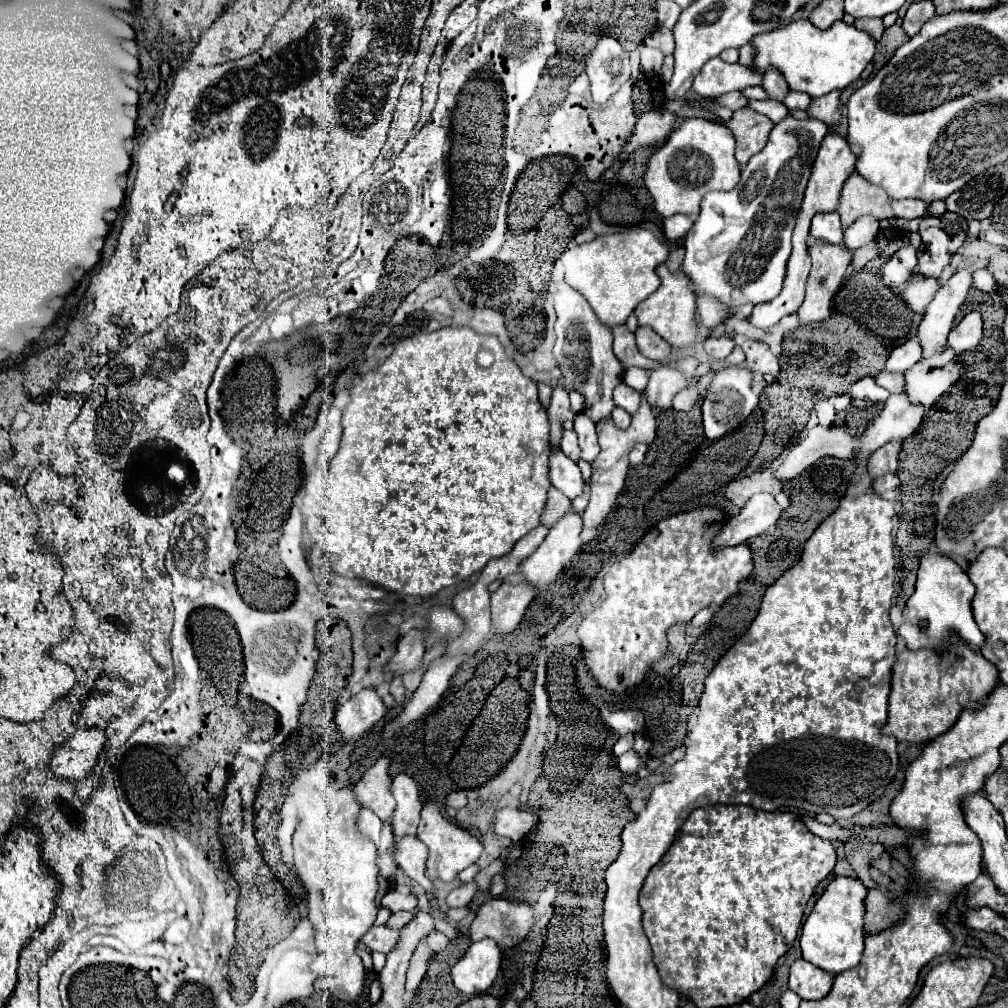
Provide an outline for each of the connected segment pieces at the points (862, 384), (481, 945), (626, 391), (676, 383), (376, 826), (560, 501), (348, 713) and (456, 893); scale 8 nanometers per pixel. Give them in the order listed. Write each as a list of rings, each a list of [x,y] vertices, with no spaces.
[[[863,378],[855,382],[852,386],[852,394],[859,400],[871,400],[871,402],[883,402],[887,398],[887,390],[879,388],[873,378]]]
[[[489,938],[473,942],[463,958],[451,968],[453,984],[465,996],[481,994],[493,984],[499,964],[501,952],[495,942]]]
[[[617,384],[615,392],[613,392],[613,402],[615,406],[627,410],[631,416],[639,410],[641,406],[641,394],[635,392],[635,388],[627,388],[627,384]]]
[[[665,366],[651,370],[649,386],[645,388],[649,406],[659,410],[671,410],[671,400],[679,390],[683,390],[683,386],[685,386],[685,376],[681,372]]]
[[[362,808],[359,813],[357,826],[359,831],[362,830],[366,832],[375,844],[379,843],[379,840],[377,839],[380,837],[382,823],[373,811],[367,808]]]
[[[555,486],[549,488],[549,496],[547,496],[547,504],[545,504],[545,510],[541,514],[541,524],[545,528],[551,528],[561,516],[567,514],[567,510],[571,508],[571,500],[559,492]]]
[[[367,688],[339,706],[335,722],[343,740],[361,744],[363,736],[385,716],[385,706],[373,688]]]
[[[467,882],[461,888],[455,888],[449,896],[447,896],[447,906],[449,908],[463,908],[471,902],[471,898],[477,892],[477,884],[475,882]]]

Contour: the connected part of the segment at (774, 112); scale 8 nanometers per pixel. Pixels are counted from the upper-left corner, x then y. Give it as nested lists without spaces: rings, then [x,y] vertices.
[[[749,100],[749,108],[755,112],[761,112],[761,114],[767,114],[767,118],[771,118],[775,124],[779,120],[783,120],[789,112],[783,104],[773,102],[773,100]]]

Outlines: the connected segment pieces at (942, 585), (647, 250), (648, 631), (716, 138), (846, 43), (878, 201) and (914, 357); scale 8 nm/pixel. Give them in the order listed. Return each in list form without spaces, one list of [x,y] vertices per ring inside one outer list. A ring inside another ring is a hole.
[[[925,554],[919,562],[915,592],[907,600],[903,610],[905,622],[897,630],[897,634],[907,642],[909,650],[933,648],[939,652],[943,642],[949,642],[953,636],[959,636],[965,644],[979,650],[985,644],[983,632],[977,628],[973,618],[971,602],[975,598],[975,586],[971,584],[967,572],[951,558],[943,554]]]
[[[640,226],[640,229],[597,236],[587,244],[569,244],[561,260],[565,266],[565,282],[583,294],[605,326],[613,328],[625,324],[635,306],[659,288],[659,276],[655,274],[655,268],[663,264],[667,256],[667,244],[657,240],[651,230]],[[613,262],[615,268],[607,270],[607,266],[613,266]]]
[[[701,506],[689,512],[679,512],[669,518],[663,518],[651,532],[641,538],[641,542],[627,558],[615,562],[607,570],[603,580],[607,598],[577,628],[585,664],[589,668],[589,674],[597,680],[597,686],[615,694],[639,686],[647,678],[651,666],[667,654],[667,630],[671,626],[687,624],[703,608],[717,610],[727,598],[737,592],[739,582],[751,576],[753,560],[747,544],[731,548],[713,544],[725,522],[727,514],[717,506]]]
[[[687,118],[669,140],[651,156],[645,186],[655,200],[655,210],[661,216],[685,214],[689,218],[699,216],[699,204],[711,190],[731,190],[741,180],[741,168],[735,160],[735,136],[721,124],[705,118]]]
[[[803,18],[767,34],[753,36],[751,46],[755,50],[755,58],[749,70],[765,74],[767,66],[775,66],[785,76],[791,90],[817,98],[829,94],[831,90],[843,90],[847,84],[857,80],[871,62],[875,44],[877,42],[869,32],[857,30],[853,24],[845,24],[843,20],[837,20],[831,28],[821,30]]]
[[[859,174],[849,176],[841,194],[843,196],[837,212],[841,216],[843,230],[851,226],[859,216],[875,216],[879,221],[893,218],[889,196],[883,192],[883,188],[869,184]]]
[[[911,338],[907,340],[903,346],[897,346],[887,364],[885,364],[885,370],[891,372],[891,374],[905,374],[917,360],[921,358],[921,346],[919,346],[919,340],[917,338]]]

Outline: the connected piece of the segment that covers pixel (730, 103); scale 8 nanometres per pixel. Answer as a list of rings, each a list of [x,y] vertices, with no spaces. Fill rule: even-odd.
[[[741,92],[723,94],[723,96],[719,96],[719,98],[713,98],[713,102],[715,102],[717,106],[729,108],[729,110],[737,110],[737,108],[743,108],[743,106],[747,106],[747,98],[745,98]]]

